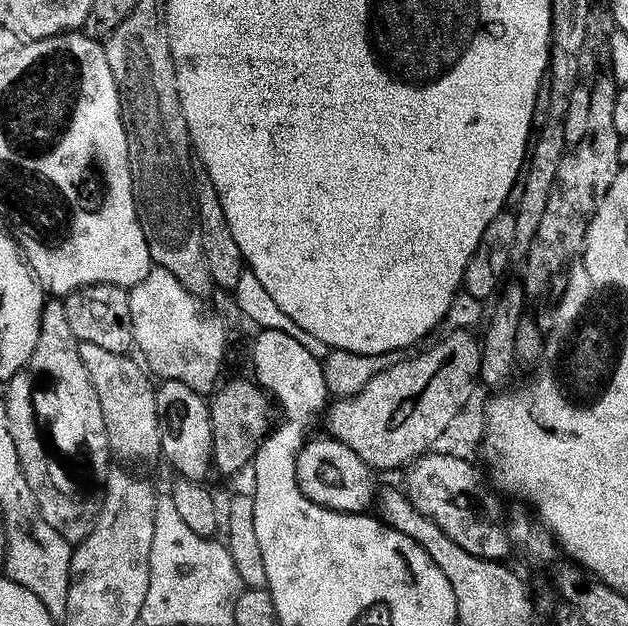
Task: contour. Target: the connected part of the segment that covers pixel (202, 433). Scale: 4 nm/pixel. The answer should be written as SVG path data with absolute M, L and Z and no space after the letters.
M164 380L156 388L156 408L160 412L160 447L161 457L168 459L168 464L185 481L203 481L212 463L212 418L208 409L209 401L196 392L186 382Z

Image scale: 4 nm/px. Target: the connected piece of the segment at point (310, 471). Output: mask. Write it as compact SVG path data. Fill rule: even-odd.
M321 434L317 440L305 439L300 457L296 459L296 481L306 494L316 504L335 512L363 513L364 508L373 503L378 492L378 484L372 481L373 469L369 468L350 446L338 442L332 436Z

